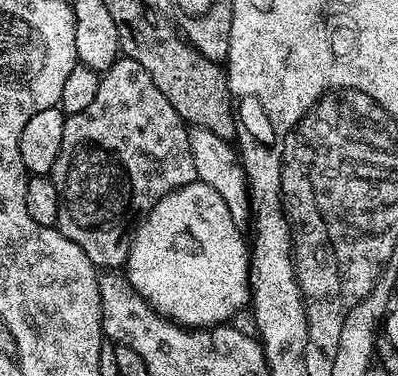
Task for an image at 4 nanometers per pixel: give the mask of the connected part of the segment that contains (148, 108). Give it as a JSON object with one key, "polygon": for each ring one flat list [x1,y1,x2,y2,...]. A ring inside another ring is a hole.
{"polygon":[[121,57,109,71,101,74,94,101,90,101,82,113,65,118,62,149,58,149,58,161,54,161,50,178,58,188,56,227,59,231,74,241,98,269,123,268,128,262,128,249,122,244,138,217,151,211,152,206,171,191,197,182,188,127,174,105,162,97,158,85,150,81,150,73,146,73,138,61]]}

